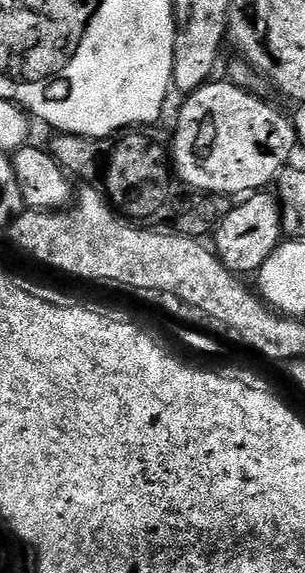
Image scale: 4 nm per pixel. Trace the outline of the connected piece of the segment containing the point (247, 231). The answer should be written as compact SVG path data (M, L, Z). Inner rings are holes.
M269 193L250 194L244 201L234 205L217 223L211 235L217 258L225 268L241 277L245 277L248 271L249 274L257 272L283 239L281 205L272 194L265 194Z

